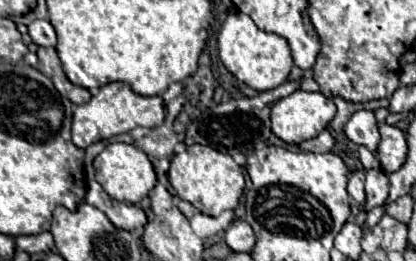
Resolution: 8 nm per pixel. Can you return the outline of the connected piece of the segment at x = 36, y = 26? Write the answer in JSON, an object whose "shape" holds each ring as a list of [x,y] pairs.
{"shape":[[[34,20],[28,24],[28,34],[38,46],[56,46],[56,32],[48,20]]]}

